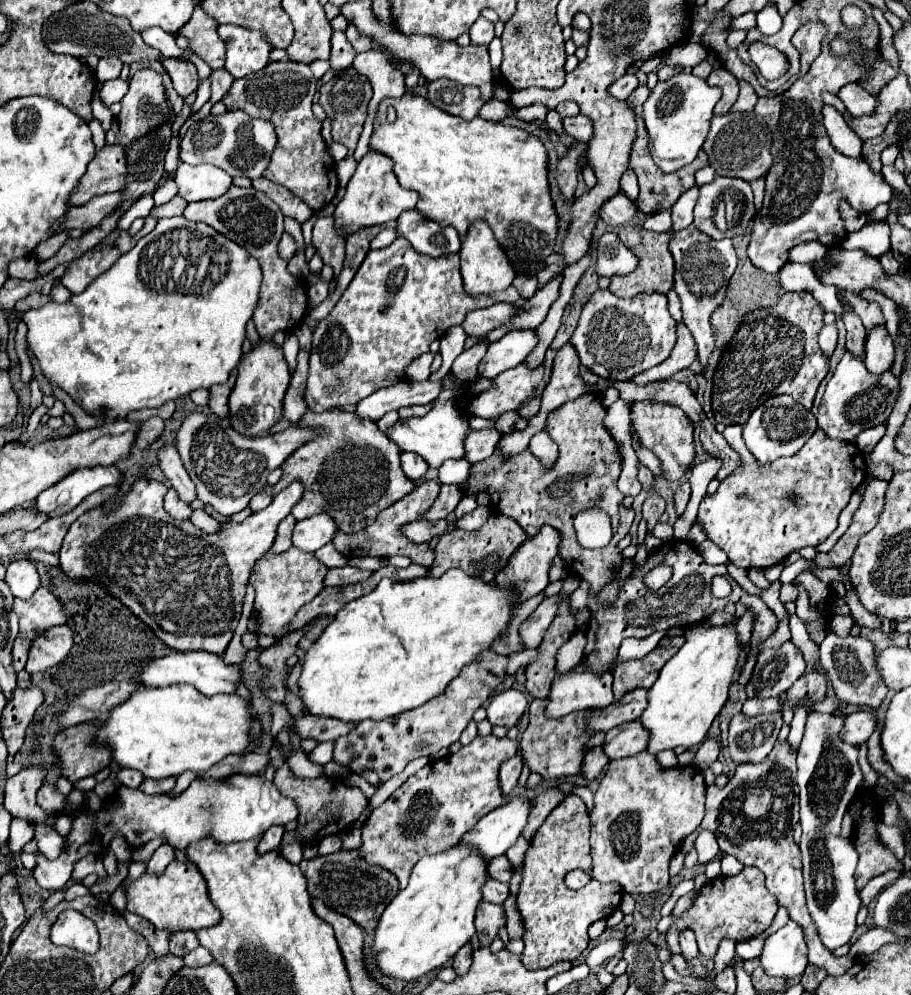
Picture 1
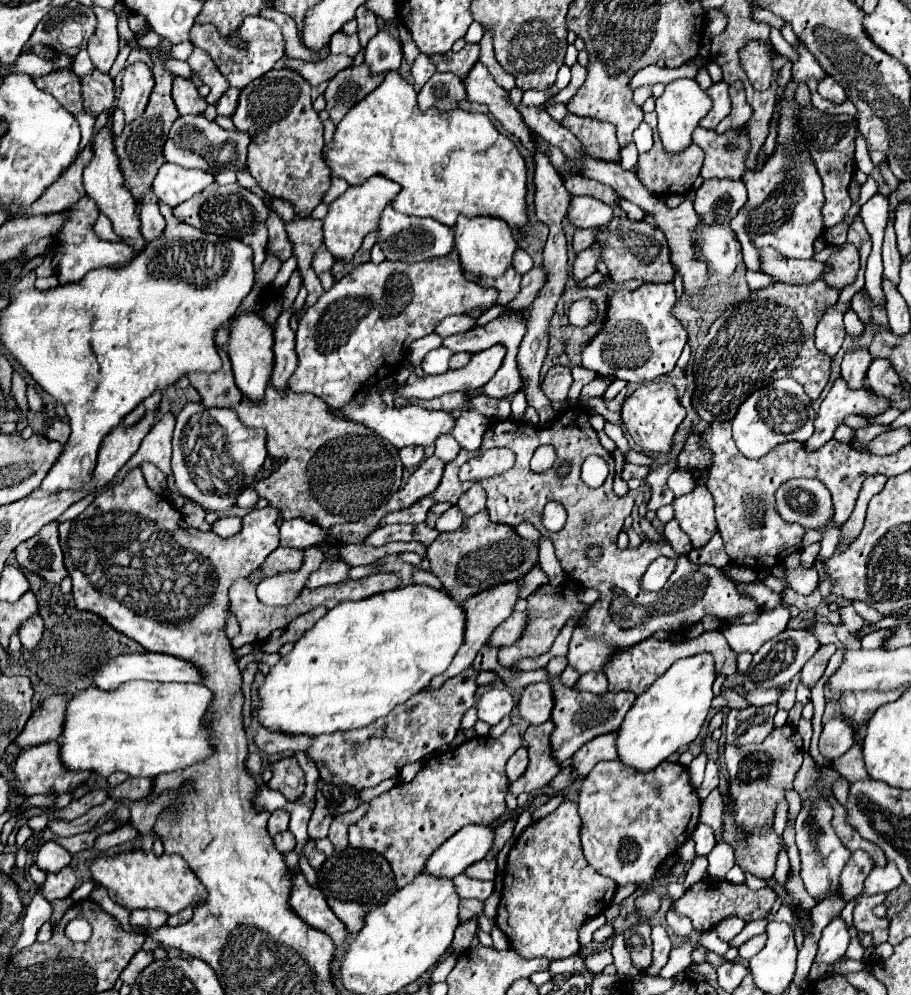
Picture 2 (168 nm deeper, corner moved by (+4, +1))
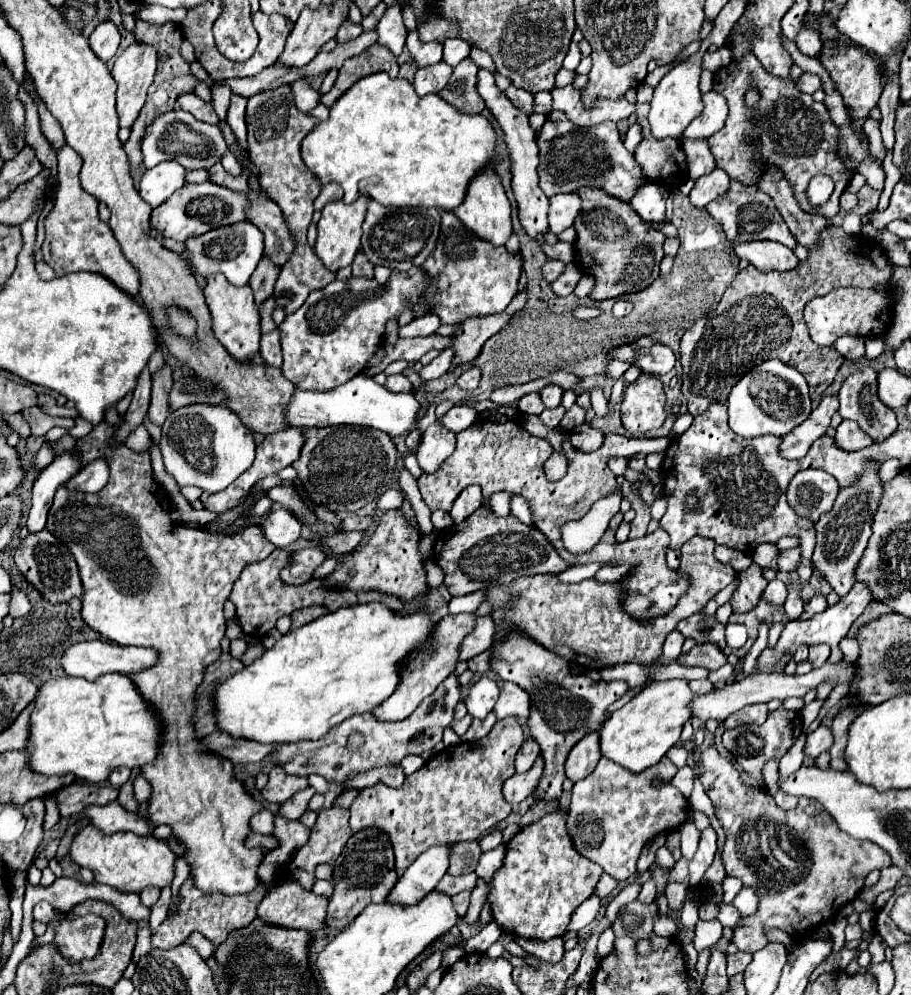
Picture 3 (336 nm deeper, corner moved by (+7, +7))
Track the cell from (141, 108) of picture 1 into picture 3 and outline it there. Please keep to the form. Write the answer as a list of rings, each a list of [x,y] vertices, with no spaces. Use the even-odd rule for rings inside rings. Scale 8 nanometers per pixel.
[[[131,43],[115,61],[111,75],[117,81],[119,125],[129,127],[145,105],[145,95],[157,69],[157,49],[145,43]]]

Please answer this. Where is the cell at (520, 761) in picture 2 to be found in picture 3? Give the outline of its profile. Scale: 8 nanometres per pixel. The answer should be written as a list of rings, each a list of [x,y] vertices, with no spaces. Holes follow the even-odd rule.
[[[527,739],[527,741],[523,743],[519,755],[517,755],[517,761],[515,761],[515,765],[517,765],[517,773],[525,773],[525,771],[529,771],[531,765],[535,763],[535,759],[537,759],[539,755],[541,755],[541,747],[539,747],[533,739]]]

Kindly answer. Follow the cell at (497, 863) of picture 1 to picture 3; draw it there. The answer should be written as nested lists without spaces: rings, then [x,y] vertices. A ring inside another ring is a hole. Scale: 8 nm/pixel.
[[[477,841],[453,843],[449,847],[449,875],[465,875],[473,873],[481,857],[481,847]]]

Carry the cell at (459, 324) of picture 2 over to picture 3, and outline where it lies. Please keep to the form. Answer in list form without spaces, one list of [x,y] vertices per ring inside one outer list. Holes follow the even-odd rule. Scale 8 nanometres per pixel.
[[[427,313],[427,315],[423,315],[423,317],[415,317],[411,323],[399,327],[399,339],[433,335],[439,325],[441,325],[441,323],[439,323],[439,317],[433,315],[433,313]]]

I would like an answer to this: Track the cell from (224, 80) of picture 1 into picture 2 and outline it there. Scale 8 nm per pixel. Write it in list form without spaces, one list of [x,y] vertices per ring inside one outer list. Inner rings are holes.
[[[230,87],[230,89],[218,99],[218,103],[216,103],[216,111],[218,111],[218,115],[228,115],[228,117],[230,117],[230,115],[234,113],[234,109],[236,109],[238,95],[240,95],[240,89]]]

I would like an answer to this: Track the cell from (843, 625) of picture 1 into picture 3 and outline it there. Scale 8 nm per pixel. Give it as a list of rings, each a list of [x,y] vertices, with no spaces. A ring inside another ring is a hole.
[[[811,645],[809,647],[809,661],[813,667],[821,667],[829,659],[831,647],[829,645]]]

